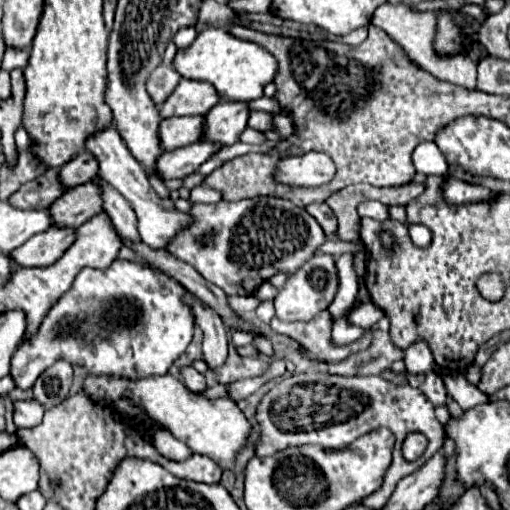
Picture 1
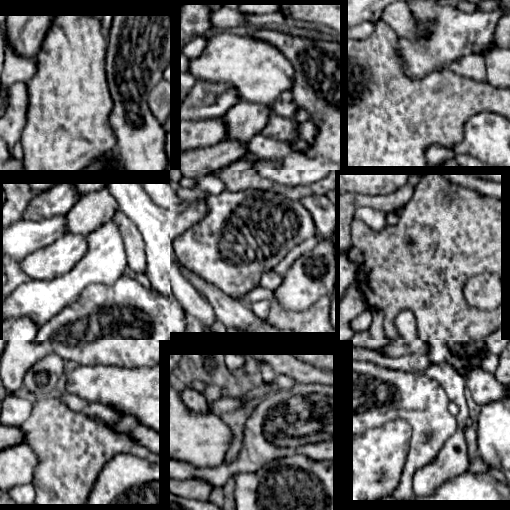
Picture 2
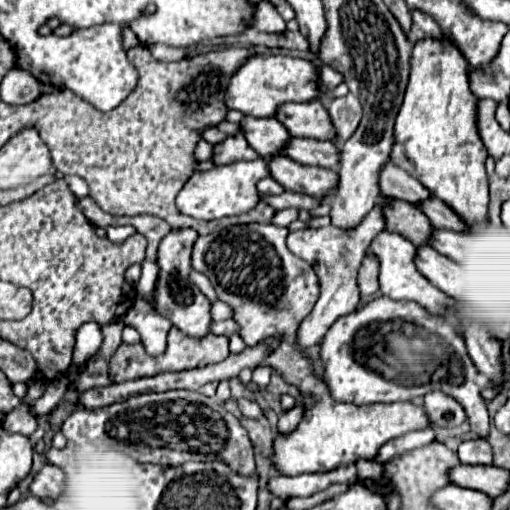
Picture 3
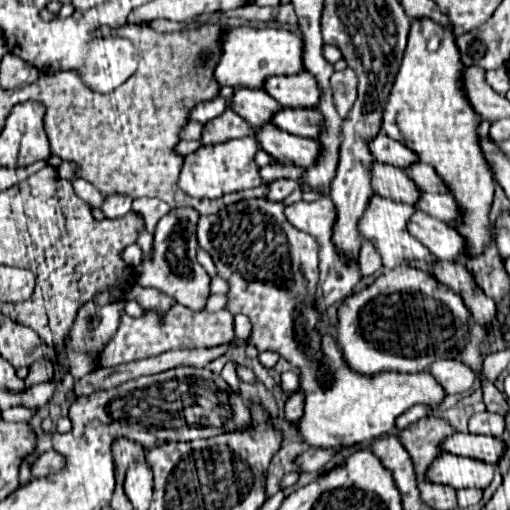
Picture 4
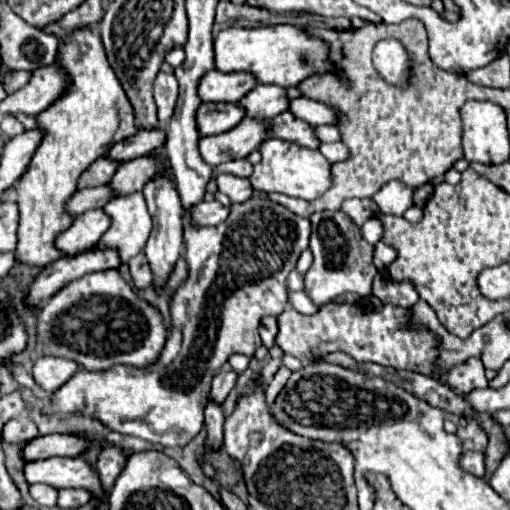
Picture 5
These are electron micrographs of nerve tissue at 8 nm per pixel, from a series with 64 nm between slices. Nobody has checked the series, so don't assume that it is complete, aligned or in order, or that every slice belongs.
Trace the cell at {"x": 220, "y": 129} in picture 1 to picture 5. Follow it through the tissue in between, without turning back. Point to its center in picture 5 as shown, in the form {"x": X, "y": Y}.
{"x": 264, "y": 102}

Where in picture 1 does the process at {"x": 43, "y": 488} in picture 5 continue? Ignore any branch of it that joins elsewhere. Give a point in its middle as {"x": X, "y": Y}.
{"x": 32, "y": 504}

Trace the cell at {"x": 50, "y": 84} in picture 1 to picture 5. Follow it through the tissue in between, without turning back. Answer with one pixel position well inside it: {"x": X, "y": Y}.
{"x": 93, "y": 113}

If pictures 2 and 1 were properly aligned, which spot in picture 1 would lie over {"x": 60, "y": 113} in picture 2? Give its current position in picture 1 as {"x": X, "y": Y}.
{"x": 60, "y": 98}

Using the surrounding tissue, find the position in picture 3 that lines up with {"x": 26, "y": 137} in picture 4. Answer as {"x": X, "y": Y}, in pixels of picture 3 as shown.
{"x": 27, "y": 154}

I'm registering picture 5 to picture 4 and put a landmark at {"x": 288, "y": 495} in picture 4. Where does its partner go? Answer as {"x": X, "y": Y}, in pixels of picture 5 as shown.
{"x": 221, "y": 495}

